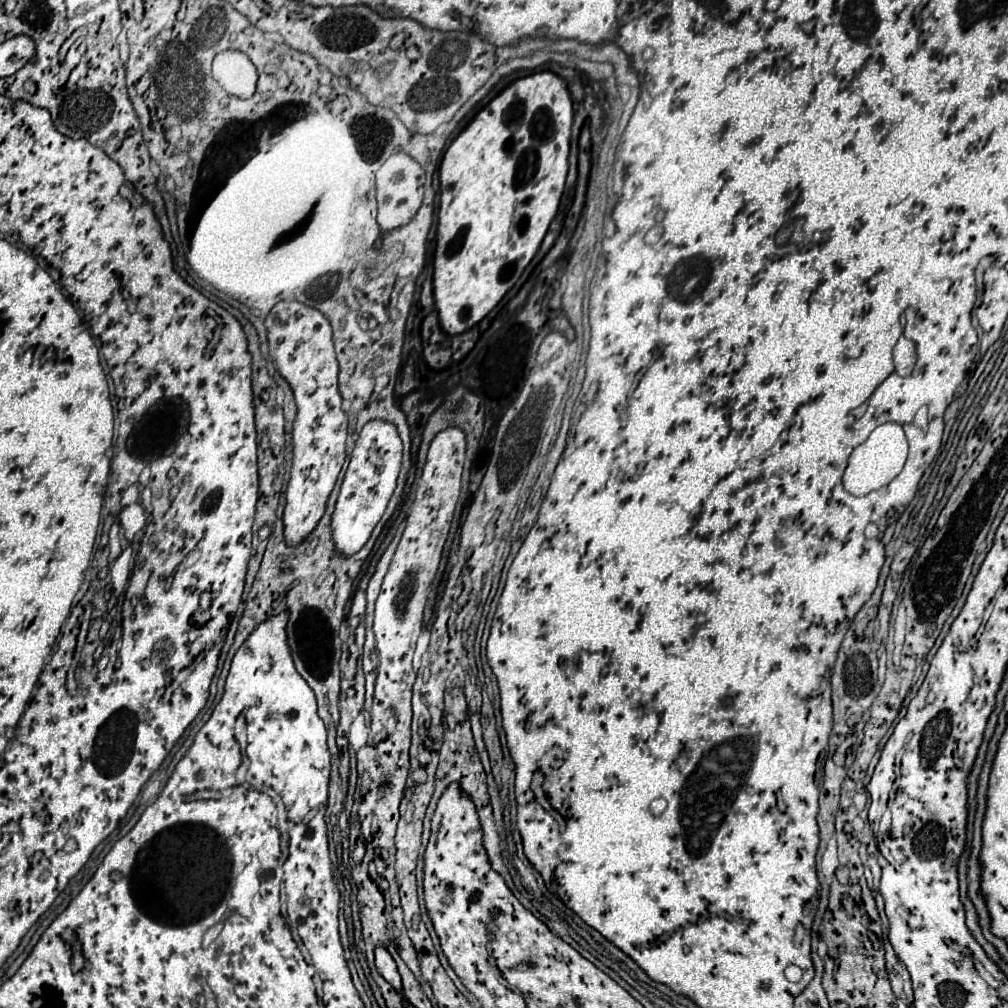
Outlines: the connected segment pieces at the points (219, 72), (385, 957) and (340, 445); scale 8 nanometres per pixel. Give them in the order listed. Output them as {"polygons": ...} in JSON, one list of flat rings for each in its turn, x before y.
{"polygons":[[[224,50,212,64,214,80,232,96,248,100,256,92,258,70,252,60,240,50]],[[378,946,374,950,374,956,376,956,376,968,380,972,380,976,392,984,392,988,396,992,402,990,402,980,400,980,400,974,398,974,398,968,396,968,396,962,392,960,392,956,388,954,388,950,384,946]],[[278,302,266,316,270,358,276,370,292,386,298,416,294,420,294,458,286,490,284,540,300,546,314,532,316,520,324,516,326,500,338,480,346,458,348,418,342,412,338,392,338,362,334,356,332,330,326,316,302,302]]]}

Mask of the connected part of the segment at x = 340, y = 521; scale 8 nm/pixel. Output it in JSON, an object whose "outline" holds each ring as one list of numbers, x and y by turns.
{"outline":[[370,420,354,446,348,470,344,474,344,482,338,494,336,510,332,514,332,540,342,554,354,554,366,540,370,532,378,524,380,516,386,510,386,504,396,488,396,478,402,462,402,440,392,422]]}

